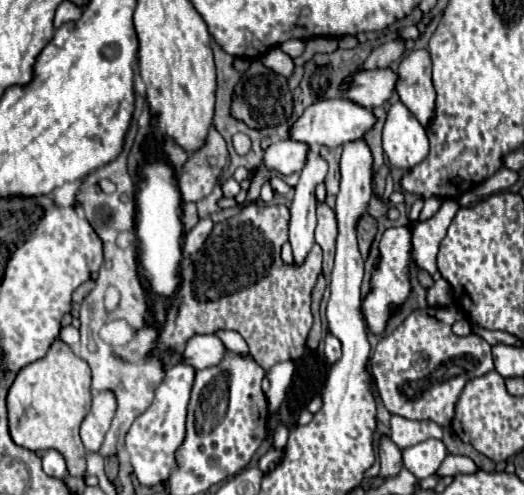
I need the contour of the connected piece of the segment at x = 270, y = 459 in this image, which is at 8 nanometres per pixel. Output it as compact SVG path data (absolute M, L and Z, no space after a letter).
M269 450L269 452L259 460L259 468L261 468L263 472L269 472L269 470L271 470L271 468L275 468L275 464L281 460L281 454L283 454L283 452Z

